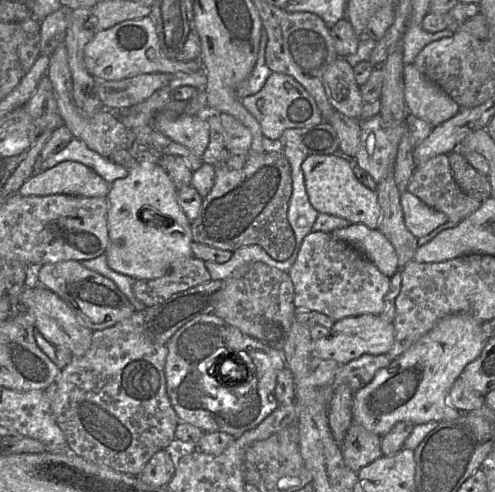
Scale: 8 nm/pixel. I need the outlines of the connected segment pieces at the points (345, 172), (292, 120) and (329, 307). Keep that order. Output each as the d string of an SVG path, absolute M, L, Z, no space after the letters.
M340 153L308 155L301 165L309 201L319 213L325 213L348 220L351 224L364 224L378 229L381 208L377 192L364 186L354 175L351 159Z
M272 72L263 88L256 94L241 99L242 105L259 122L263 136L281 140L287 129L311 127L324 122L314 98L293 77Z
M326 232L308 233L288 272L294 287L293 302L298 309L323 313L335 322L362 314L379 315L390 289L390 278L349 244Z

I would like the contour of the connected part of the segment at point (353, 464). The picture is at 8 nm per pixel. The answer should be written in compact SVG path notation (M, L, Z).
M352 420L340 449L345 464L358 473L362 467L382 456L381 437Z

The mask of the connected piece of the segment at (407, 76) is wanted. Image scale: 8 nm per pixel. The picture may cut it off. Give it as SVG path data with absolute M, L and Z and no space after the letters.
M413 63L405 64L403 79L409 114L435 127L460 110L460 106L442 88L426 78Z

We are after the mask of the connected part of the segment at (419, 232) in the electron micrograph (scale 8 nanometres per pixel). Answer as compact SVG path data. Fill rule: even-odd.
M408 191L400 194L400 203L406 228L416 238L428 235L448 221L448 217L429 207Z

